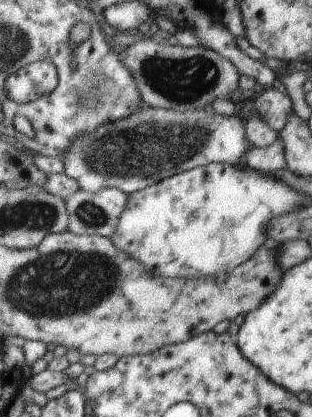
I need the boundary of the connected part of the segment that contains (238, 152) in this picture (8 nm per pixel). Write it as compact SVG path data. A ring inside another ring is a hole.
M144 101L133 116L101 126L96 133L77 138L63 156L65 173L79 182L80 190L97 192L117 187L125 193L137 194L145 186L153 186L169 176L191 171L213 162L240 165L253 148L248 127L235 115L216 114L211 107L180 112L167 108L153 108Z

